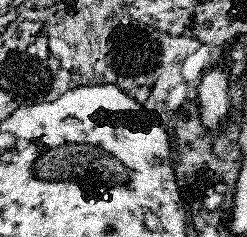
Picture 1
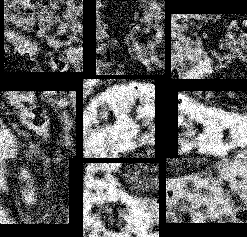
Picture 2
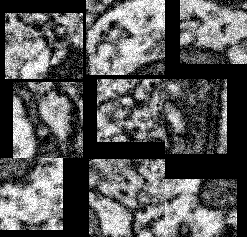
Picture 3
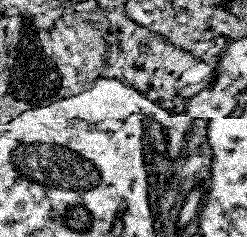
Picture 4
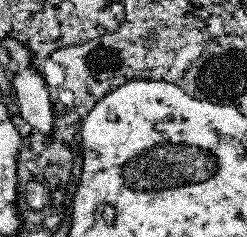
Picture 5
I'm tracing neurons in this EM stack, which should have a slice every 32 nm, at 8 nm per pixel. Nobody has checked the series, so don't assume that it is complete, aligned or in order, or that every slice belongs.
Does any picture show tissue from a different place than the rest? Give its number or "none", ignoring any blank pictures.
none

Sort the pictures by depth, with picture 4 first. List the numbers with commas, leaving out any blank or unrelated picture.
4, 3, 2, 5, 1

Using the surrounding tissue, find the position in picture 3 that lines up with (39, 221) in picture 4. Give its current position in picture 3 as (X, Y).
(3, 221)

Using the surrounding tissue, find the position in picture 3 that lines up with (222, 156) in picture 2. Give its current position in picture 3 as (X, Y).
(219, 49)

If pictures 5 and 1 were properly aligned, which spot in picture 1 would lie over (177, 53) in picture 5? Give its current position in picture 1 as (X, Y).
(68, 49)

